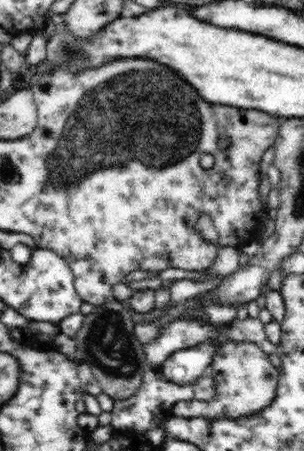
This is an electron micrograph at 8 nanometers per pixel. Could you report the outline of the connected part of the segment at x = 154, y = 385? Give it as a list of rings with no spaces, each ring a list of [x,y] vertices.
[[[158,369],[147,370],[143,374],[141,387],[133,396],[125,399],[114,399],[110,424],[113,426],[114,432],[135,431],[143,434],[155,428],[161,420],[168,418],[175,402],[183,399],[203,399],[203,401],[207,401],[207,398],[211,398],[214,394],[215,378],[212,378],[209,371],[203,374],[202,378],[199,378],[195,383],[179,386],[167,381]]]

